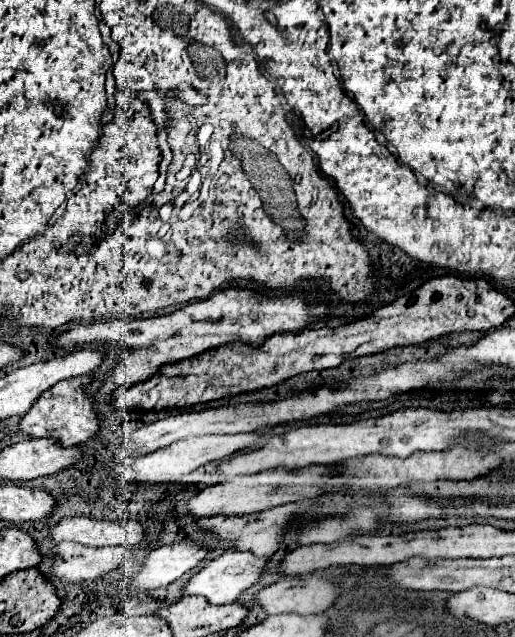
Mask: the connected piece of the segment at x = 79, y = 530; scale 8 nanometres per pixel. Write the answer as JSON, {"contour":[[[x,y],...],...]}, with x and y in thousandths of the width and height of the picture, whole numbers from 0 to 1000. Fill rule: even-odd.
{"contour":[[[122,812],[107,827],[95,830],[95,846],[107,852],[146,849],[177,859],[200,856],[262,859],[278,849],[278,843],[282,837],[270,821],[219,821],[169,812]]]}

